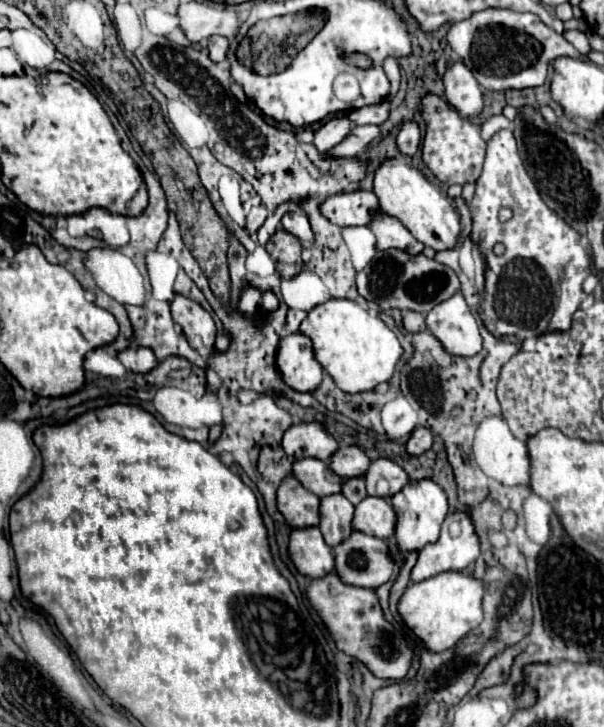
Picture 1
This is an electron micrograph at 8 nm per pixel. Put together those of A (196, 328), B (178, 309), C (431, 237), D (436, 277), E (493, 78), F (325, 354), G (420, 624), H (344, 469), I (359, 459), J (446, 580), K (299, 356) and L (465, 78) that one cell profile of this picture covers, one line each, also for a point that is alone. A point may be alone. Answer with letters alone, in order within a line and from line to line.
A B
C
D
E
F
G J
H I
K
L

